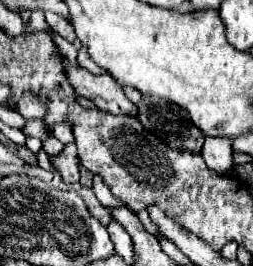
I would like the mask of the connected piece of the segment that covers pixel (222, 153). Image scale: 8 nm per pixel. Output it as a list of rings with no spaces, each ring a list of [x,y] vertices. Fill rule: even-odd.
[[[205,137],[201,155],[211,171],[225,173],[233,167],[233,147],[229,139],[219,139],[219,137]]]

